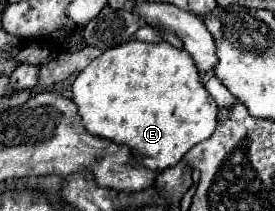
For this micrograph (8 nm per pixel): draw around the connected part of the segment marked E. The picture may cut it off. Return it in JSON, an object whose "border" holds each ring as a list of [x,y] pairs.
{"border":[[[131,40],[117,48],[109,48],[75,78],[71,90],[83,126],[91,134],[129,146],[131,154],[155,172],[175,166],[195,144],[211,138],[217,122],[217,104],[199,82],[193,58],[185,50],[173,48],[169,42],[147,44]]]}

